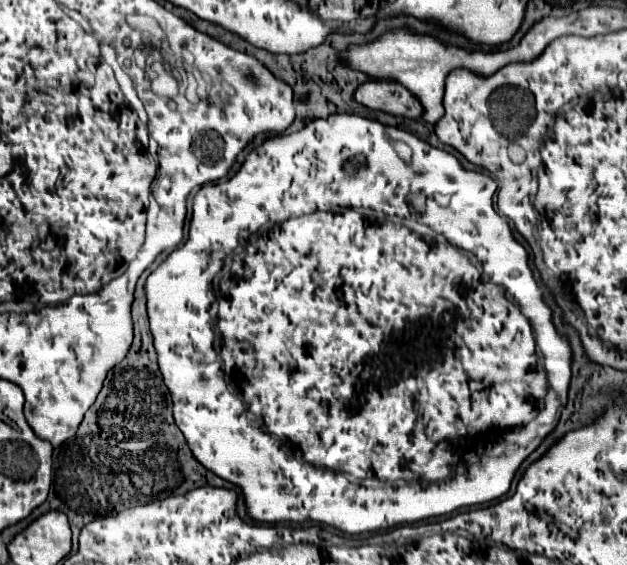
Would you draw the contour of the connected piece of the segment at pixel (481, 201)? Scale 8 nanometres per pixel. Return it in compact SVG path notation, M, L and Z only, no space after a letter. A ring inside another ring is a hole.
M334 113L334 115L330 115L328 119L314 119L314 121L310 121L308 125L304 125L300 131L294 131L294 133L290 133L290 135L280 133L280 135L272 135L272 137L264 139L262 145L258 145L254 151L250 151L250 153L246 155L242 167L238 169L238 173L236 173L234 177L230 177L228 181L226 181L226 179L218 179L218 181L206 183L206 185L202 185L202 187L196 191L194 201L192 201L192 211L194 211L194 213L192 213L192 225L190 225L188 241L186 241L182 247L174 249L174 251L166 257L166 261L164 261L154 273L150 273L150 277L146 279L148 321L150 321L150 331L152 331L152 337L154 337L154 349L156 349L156 355L158 355L158 369L160 369L160 373L162 373L162 377L164 377L164 385L168 387L168 393L170 393L170 397L172 397L172 413L174 413L174 423L176 423L176 427L182 431L182 435L184 435L184 439L186 439L186 443L188 443L188 447L190 447L194 459L196 459L200 465L204 465L208 471L212 471L212 473L218 475L220 479L224 479L224 481L236 485L236 487L242 491L244 503L246 503L246 513L248 513L250 519L260 521L260 523L300 523L300 525L302 525L302 523L318 523L318 525L332 527L332 529L338 529L338 531L348 533L348 535L360 535L360 533L372 533L372 531L392 529L392 527L406 525L406 523L418 523L418 521L424 521L424 519L430 519L430 517L448 515L448 513L452 513L452 511L456 511L456 509L460 509L460 507L490 503L490 501L502 497L502 495L510 489L512 477L514 477L516 469L520 467L518 461L524 461L532 451L530 451L530 447L528 447L528 449L512 449L512 447L510 447L510 449L504 453L504 457L498 457L502 454L502 449L504 449L504 441L495 441L493 435L490 435L488 431L508 431L508 429L514 429L507 432L505 442L513 442L519 446L529 445L538 438L539 434L536 433L536 424L533 426L533 424L526 423L532 421L532 419L538 415L540 403L544 405L544 397L546 397L546 393L548 393L548 384L549 388L557 393L561 403L566 404L572 375L572 350L567 340L568 337L566 337L566 335L558 335L556 329L552 329L552 327L554 327L554 325L552 325L552 309L546 305L544 295L542 295L542 289L540 289L538 281L534 279L534 273L532 273L532 269L530 269L530 265L528 265L528 251L526 251L524 245L518 243L516 237L512 235L512 229L510 229L508 221L506 221L504 217L500 217L500 215L494 211L494 207L492 207L492 197L494 197L496 187L498 187L498 185L496 185L496 181L494 181L490 175L480 173L480 171L470 171L470 169L462 167L462 163L460 163L452 153L448 153L448 151L444 151L444 149L436 149L436 147L432 147L430 143L418 139L416 135L412 135L412 133L408 133L408 131L402 131L402 129L390 127L390 125L382 125L382 123L378 123L378 121L372 121L372 119L366 119L366 117L360 117L360 115L352 115L352 113ZM396 143L406 143L406 145L412 147L412 153L414 153L414 155L412 155L410 163L406 163L404 159L400 159L400 155L398 155L396 147L394 147ZM446 191L450 191L450 199L452 199L452 201L450 201L450 207L448 207L448 209L442 209L442 207L436 205L436 201L432 199L432 195L434 195L434 193L446 193ZM408 193L422 193L422 195L426 195L426 213L416 214L413 211L411 206L405 201L405 197ZM334 205L342 205L342 207L346 207L346 205L370 205L370 207L346 207L346 209L336 207L336 209L334 209ZM408 217L414 218L416 221L423 224L428 222L430 228L434 229L434 231L438 231L438 233L442 233L444 237L450 237L450 241L454 241L454 243L450 243L448 239L446 239L446 243L438 243L438 241L430 241L430 243L428 243L428 241L424 241L422 235L410 231L406 225L399 223L401 222L400 219L406 220ZM234 245L242 245L244 249L242 249L240 253L234 253L234 255L232 255L230 277L222 283L222 289L220 289L224 301L220 301L220 307L218 307L218 313L216 313L216 321L218 321L218 329L220 329L220 337L222 337L222 349L220 349L220 355L216 355L216 351L214 351L215 321L212 319L210 313L208 313L208 309L210 309L210 305L212 305L212 301L214 301L214 293L210 295L210 281L214 281L214 273L218 273L218 271L224 267L224 255L232 253L234 251ZM506 293L510 293L510 297L514 297L514 301L518 301L518 305L520 305L522 311L526 313L528 321L526 321L526 317L522 315L522 311L518 309L518 305L516 305L512 299L506 297ZM536 348L544 357L544 369L546 373L544 373L542 367L538 367ZM484 433L488 433L488 437L492 436L492 438L487 439L488 441L486 441L484 445L484 454L487 450L487 455L496 457L482 457L482 461L480 461L478 467L474 467L474 469L468 467L468 471L466 471L464 475L454 477L456 461L460 459L460 457L458 457L460 451L466 447L466 443L468 443L472 437L486 437ZM366 479L378 479L382 485L378 485L378 487L368 487L368 485L362 483L362 481L366 481ZM396 481L404 481L404 485L408 485L408 483L418 483L418 485L416 485L416 497L404 497L404 485L402 485L402 487L394 487Z

